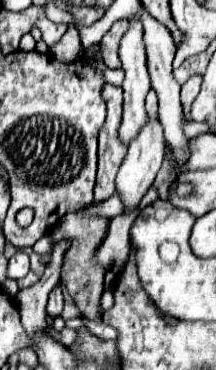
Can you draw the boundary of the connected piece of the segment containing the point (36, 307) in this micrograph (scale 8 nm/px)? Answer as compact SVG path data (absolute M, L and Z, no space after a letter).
M58 242L52 250L52 262L46 266L44 276L30 288L20 290L16 304L20 306L20 318L28 334L46 334L46 300L50 290L60 282L60 266L68 242Z

